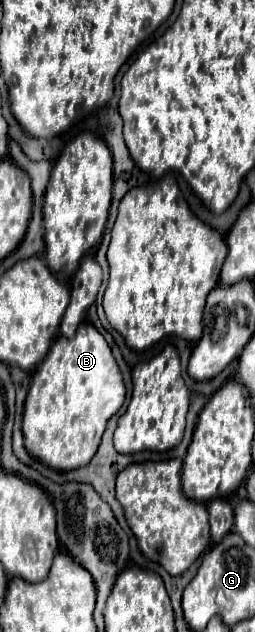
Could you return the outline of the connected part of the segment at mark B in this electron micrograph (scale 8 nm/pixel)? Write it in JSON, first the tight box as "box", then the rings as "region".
{"box":[22,323,126,471],"region":[[[82,323],[74,339],[66,339],[64,335],[56,337],[44,361],[38,365],[36,373],[32,375],[32,385],[26,395],[24,419],[22,419],[26,451],[32,457],[40,459],[44,465],[60,471],[70,471],[86,465],[98,449],[108,419],[122,407],[124,397],[126,397],[126,389],[124,389],[120,369],[114,361],[112,349],[108,347],[106,339],[96,331],[92,323]]]}

